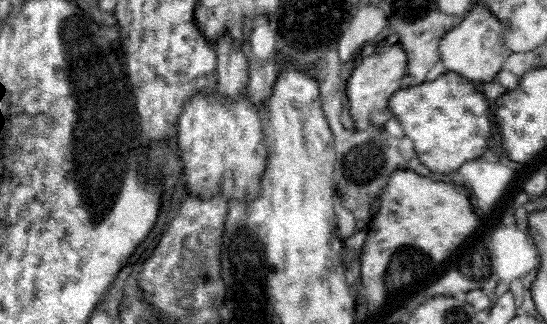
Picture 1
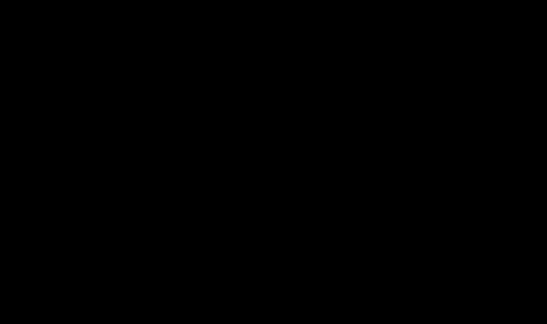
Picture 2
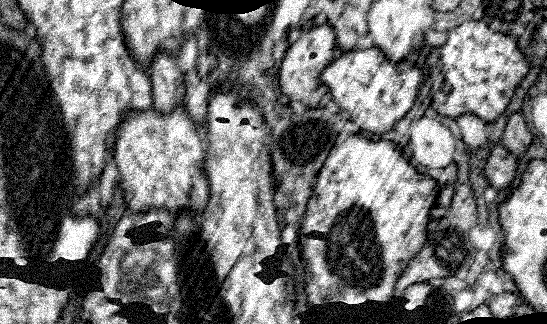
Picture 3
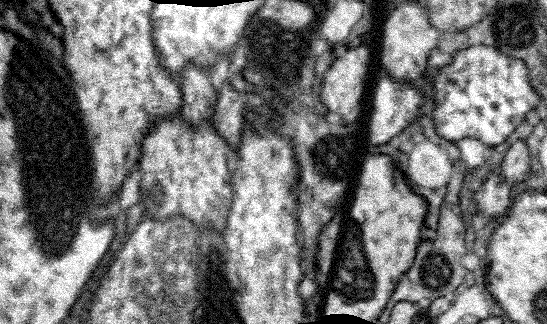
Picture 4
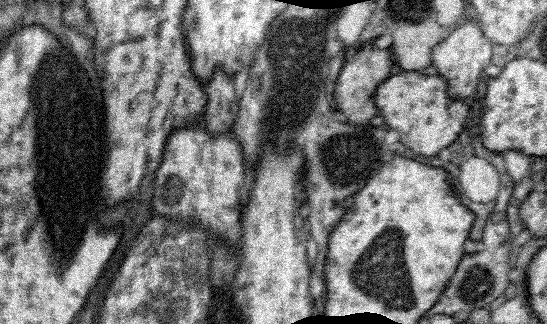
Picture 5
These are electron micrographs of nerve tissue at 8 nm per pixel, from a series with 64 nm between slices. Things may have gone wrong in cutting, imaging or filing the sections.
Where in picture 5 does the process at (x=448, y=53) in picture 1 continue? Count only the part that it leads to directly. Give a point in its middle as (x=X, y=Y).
(x=460, y=58)

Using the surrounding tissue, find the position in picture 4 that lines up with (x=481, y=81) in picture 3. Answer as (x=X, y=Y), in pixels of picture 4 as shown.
(x=490, y=105)

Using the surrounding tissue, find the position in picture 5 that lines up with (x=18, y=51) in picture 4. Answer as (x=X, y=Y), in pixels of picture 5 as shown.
(x=51, y=39)

